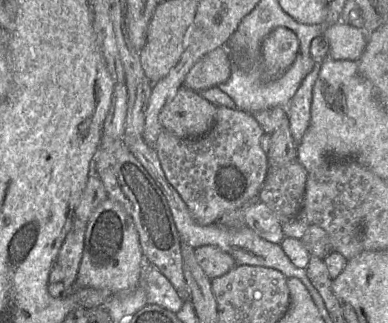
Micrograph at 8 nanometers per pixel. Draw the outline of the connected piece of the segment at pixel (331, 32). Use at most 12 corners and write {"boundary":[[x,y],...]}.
{"boundary":[[341,21],[321,36],[331,58],[355,62],[368,39]]}

